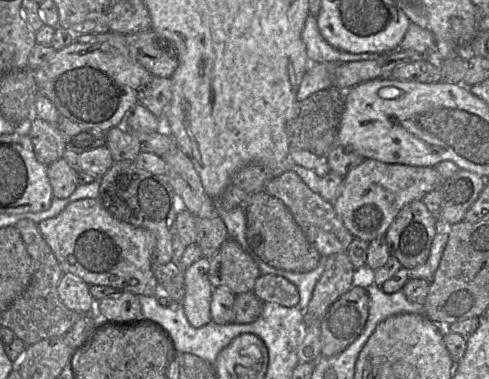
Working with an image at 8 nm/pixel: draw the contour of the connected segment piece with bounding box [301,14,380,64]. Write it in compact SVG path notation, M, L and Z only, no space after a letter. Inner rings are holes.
M308 14L306 18L301 38L311 64L360 62L374 60L380 55L376 53L352 54L334 48L321 35L317 25L317 18L312 14Z

